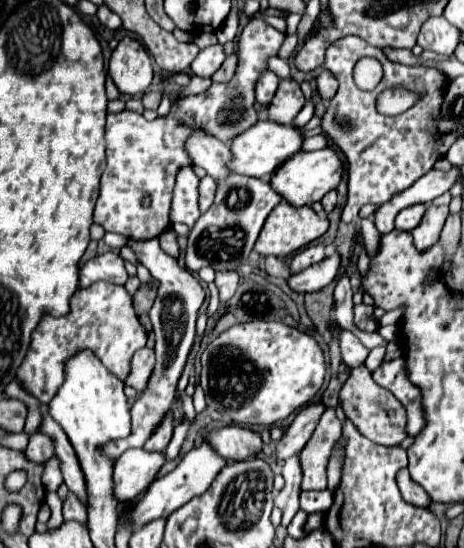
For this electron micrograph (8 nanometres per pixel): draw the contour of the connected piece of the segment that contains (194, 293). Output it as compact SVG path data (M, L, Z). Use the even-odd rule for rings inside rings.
M159 238L127 240L125 246L129 246L135 252L137 262L143 264L151 272L151 276L159 282L155 304L149 310L149 316L151 316L151 322L153 322L153 332L155 332L155 342L157 342L155 344L157 364L155 364L155 372L153 372L153 376L149 380L149 386L145 388L143 394L139 394L137 402L131 408L131 416L133 416L133 432L131 432L131 436L101 446L101 450L107 456L115 458L115 460L129 448L143 448L143 444L147 442L151 432L157 428L161 418L169 412L171 402L175 400L177 380L179 380L179 376L183 372L185 360L187 360L189 350L191 350L191 346L195 342L197 312L199 312L199 308L201 308L201 304L205 300L205 290L203 290L201 282L187 268L185 270L179 268L177 260L161 250Z

